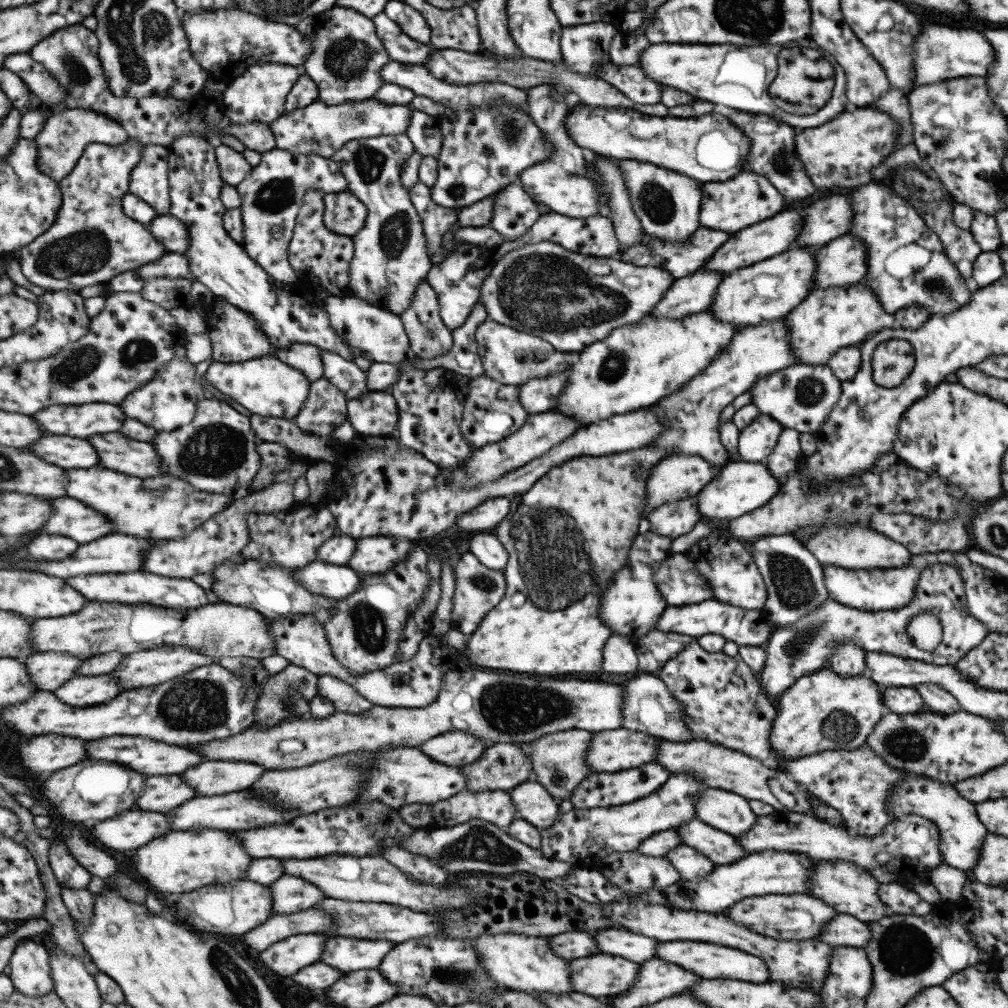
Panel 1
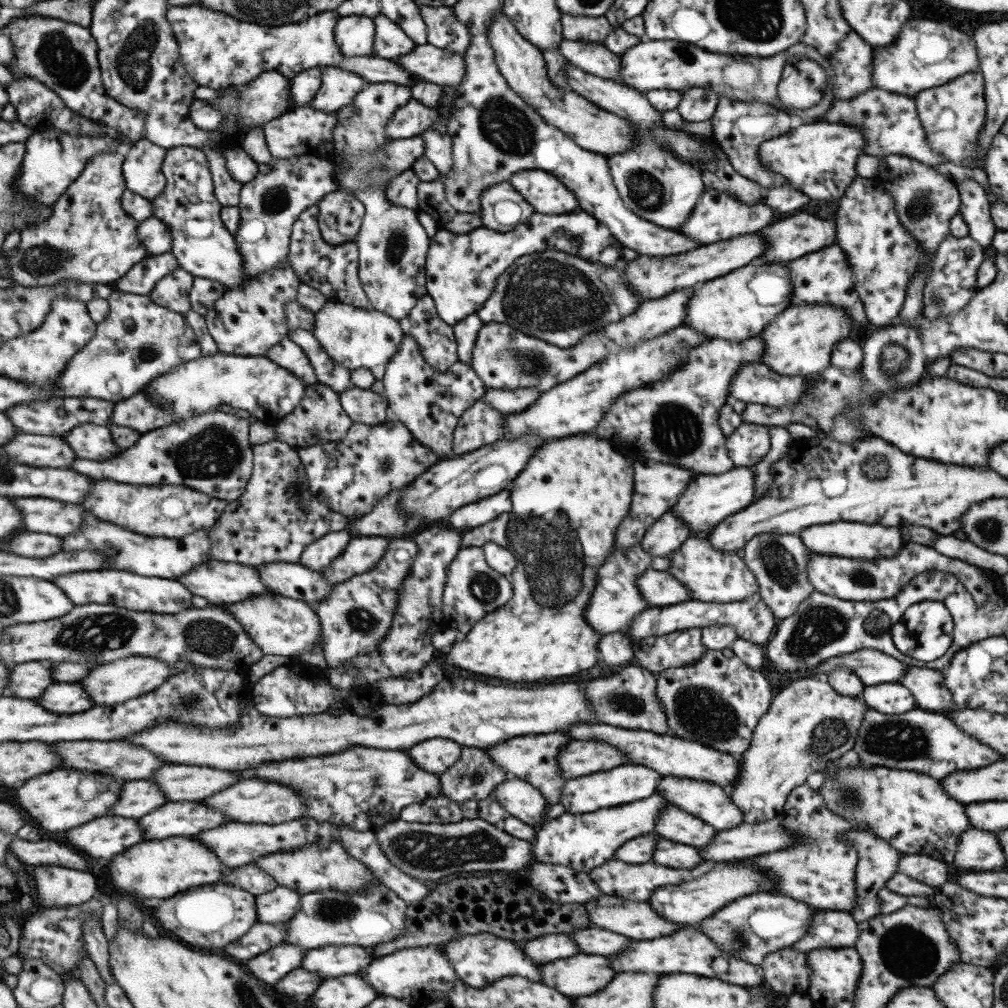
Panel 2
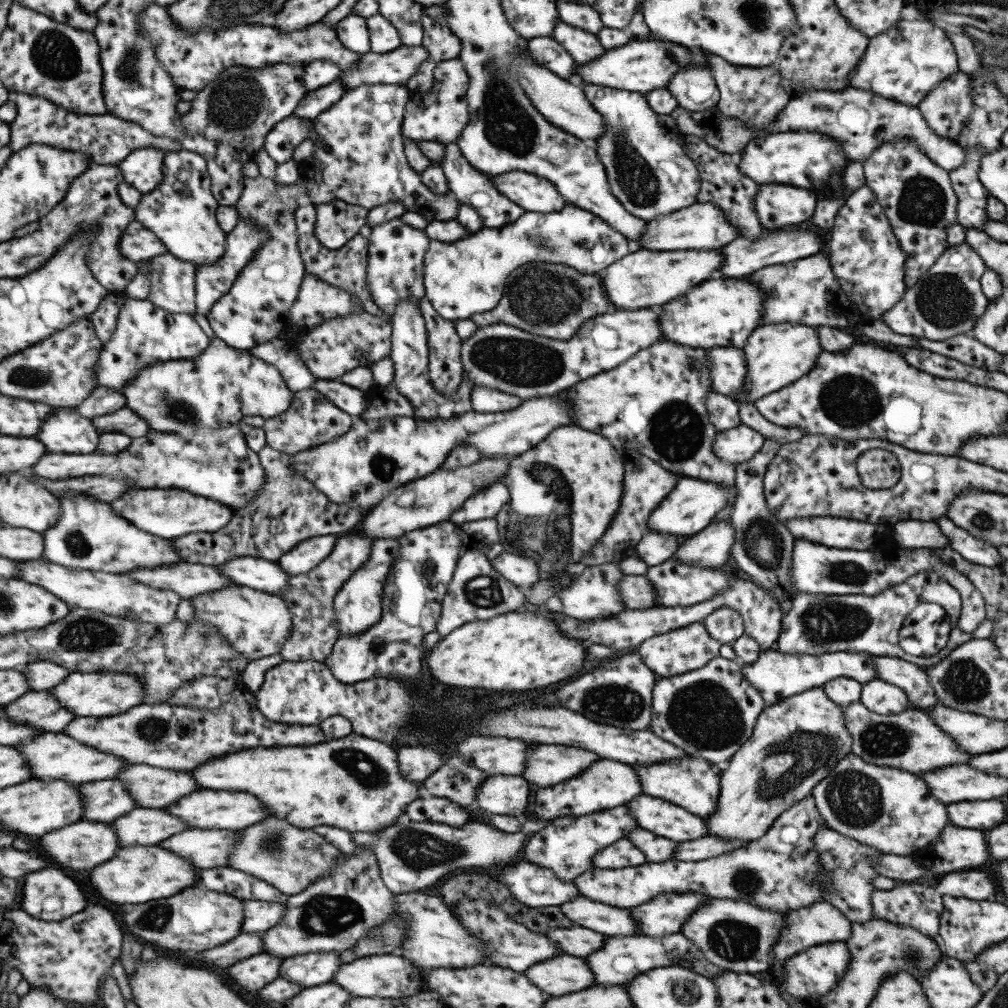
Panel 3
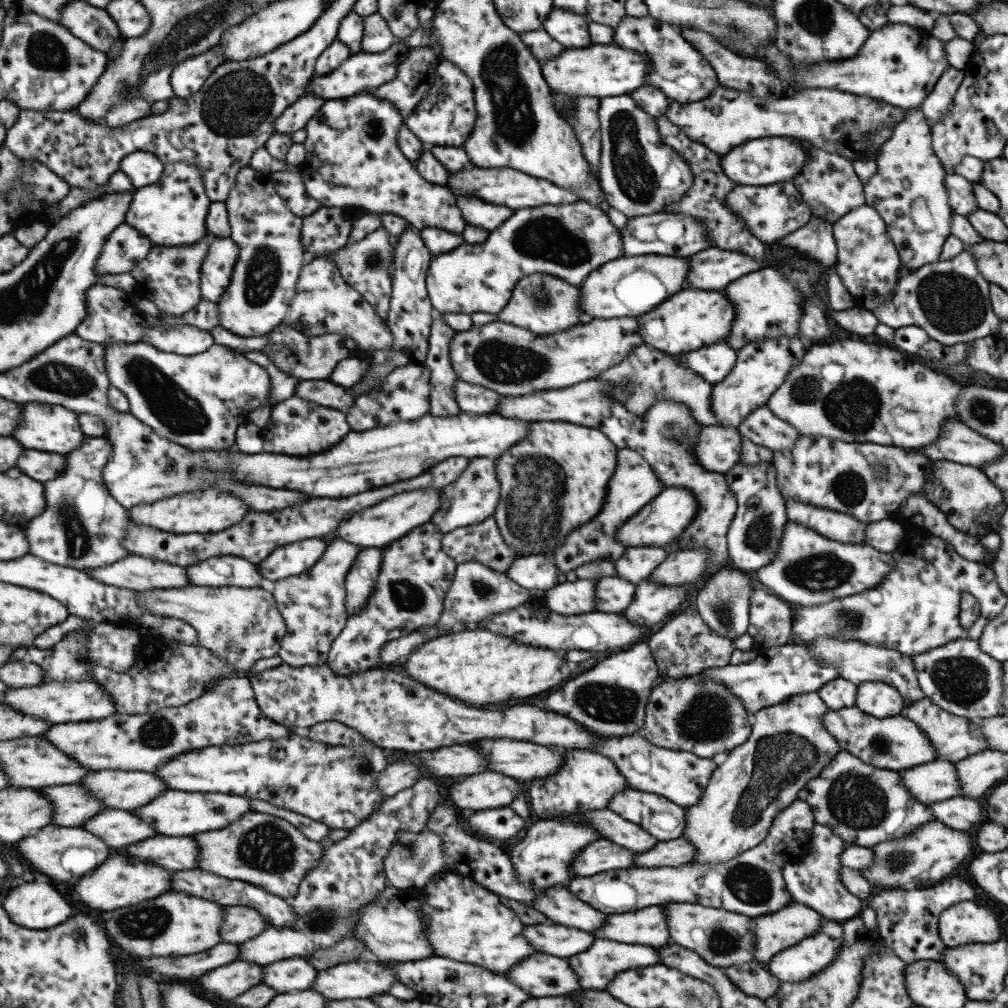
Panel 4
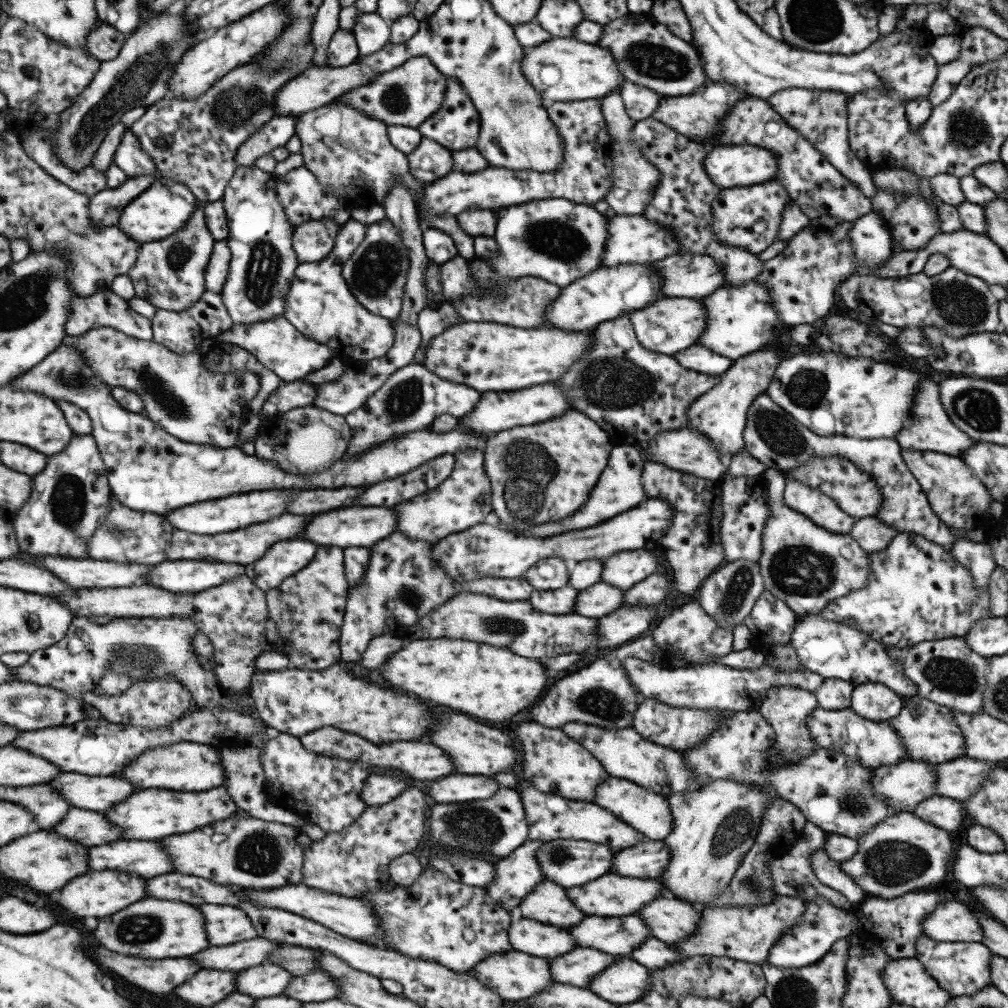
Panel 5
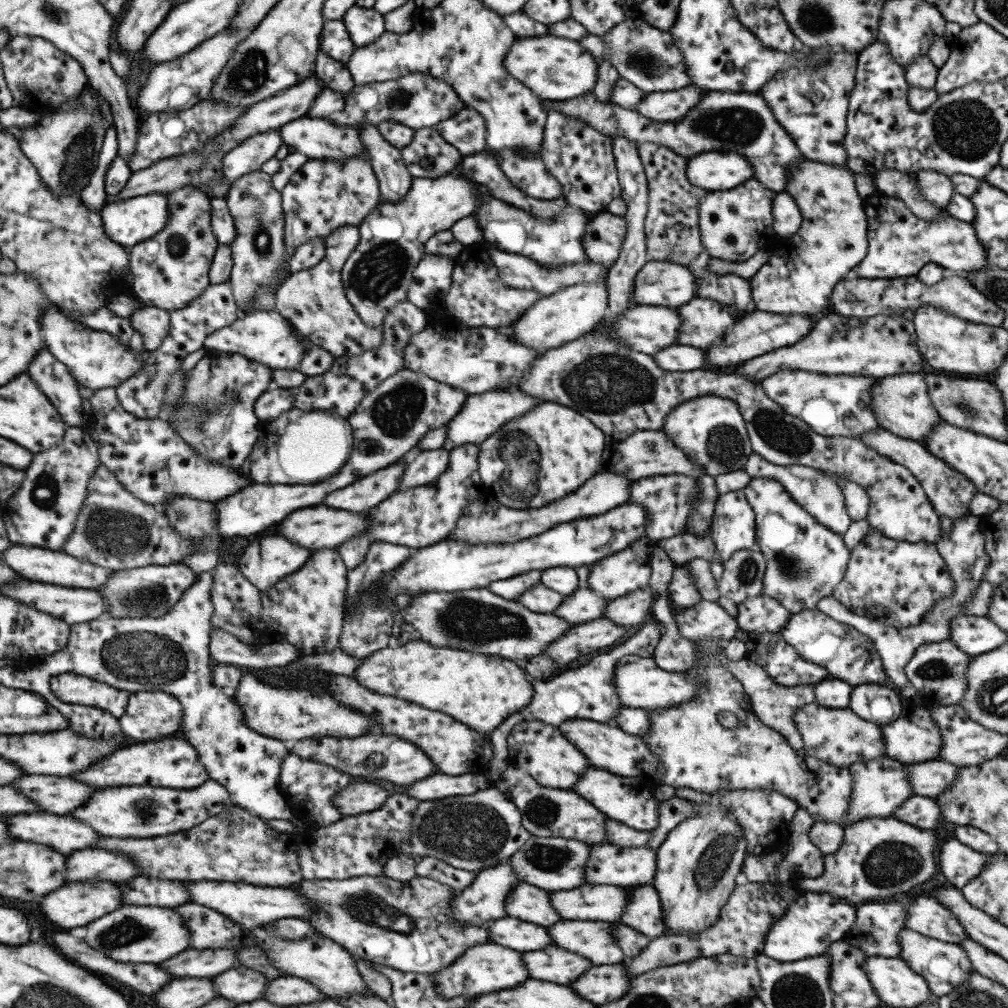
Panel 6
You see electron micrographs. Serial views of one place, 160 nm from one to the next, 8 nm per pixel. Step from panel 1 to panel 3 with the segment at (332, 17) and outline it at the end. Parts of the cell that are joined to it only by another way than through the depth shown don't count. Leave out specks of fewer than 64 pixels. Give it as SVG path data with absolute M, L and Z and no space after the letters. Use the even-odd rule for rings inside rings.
M348 15L334 24L337 40L351 52L362 55L369 51L368 30L365 19ZM336 79L321 88L307 91L290 116L314 119L323 110L333 105L346 90L346 86L342 85L340 79Z

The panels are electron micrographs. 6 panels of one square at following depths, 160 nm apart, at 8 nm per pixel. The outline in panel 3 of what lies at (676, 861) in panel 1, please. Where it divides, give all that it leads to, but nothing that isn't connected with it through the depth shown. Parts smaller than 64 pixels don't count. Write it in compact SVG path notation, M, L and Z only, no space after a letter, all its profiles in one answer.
M641 827L625 835L625 839L644 854L647 863L661 863L673 859L673 850L677 846L677 843L647 832Z

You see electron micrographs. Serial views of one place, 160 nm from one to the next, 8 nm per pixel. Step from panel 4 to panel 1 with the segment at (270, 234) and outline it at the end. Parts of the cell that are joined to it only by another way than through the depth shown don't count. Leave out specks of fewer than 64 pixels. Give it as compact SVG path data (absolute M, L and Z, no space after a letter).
M215 298L206 306L204 322L206 323L206 335L211 345L211 355L214 362L223 364L245 362L274 355L275 350L272 344L257 326L256 320L236 306L223 302L221 298Z

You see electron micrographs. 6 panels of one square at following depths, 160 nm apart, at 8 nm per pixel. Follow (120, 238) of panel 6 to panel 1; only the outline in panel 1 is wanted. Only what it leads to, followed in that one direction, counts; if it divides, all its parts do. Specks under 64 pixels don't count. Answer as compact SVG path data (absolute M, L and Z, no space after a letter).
M185 135L176 138L165 148L167 150L167 178L169 210L168 214L178 218L188 228L188 247L184 255L187 258L190 273L195 281L204 284L207 290L211 291L215 298L221 298L223 302L236 306L244 313L251 315L257 326L269 339L273 349L287 350L286 346L299 344L312 344L321 350L327 350L341 356L347 361L353 361L351 351L342 336L335 334L330 327L326 312L322 309L322 300L313 295L301 282L284 283L271 278L260 266L247 256L244 248L235 242L222 225L222 216L226 208L219 198L219 191L224 183L221 180L218 164L214 154L213 145L203 140L200 136Z

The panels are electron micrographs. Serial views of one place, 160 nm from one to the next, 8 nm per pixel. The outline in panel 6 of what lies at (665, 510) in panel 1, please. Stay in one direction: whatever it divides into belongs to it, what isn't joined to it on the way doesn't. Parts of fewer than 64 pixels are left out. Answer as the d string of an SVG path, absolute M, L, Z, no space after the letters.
M641 536L641 538L635 540L618 553L610 554L608 557L594 562L590 565L590 571L586 578L586 588L595 591L607 601L622 597L634 590L648 588L647 580L649 580L650 572L649 559L651 546L651 540L647 536Z

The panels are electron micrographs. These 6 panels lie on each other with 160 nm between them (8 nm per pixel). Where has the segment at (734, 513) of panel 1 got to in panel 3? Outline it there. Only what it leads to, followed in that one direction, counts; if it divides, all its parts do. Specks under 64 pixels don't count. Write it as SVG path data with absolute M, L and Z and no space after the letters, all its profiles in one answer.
M680 477L670 494L654 508L646 527L651 532L675 534L684 539L703 530L713 522L712 518L723 507L731 506L735 500L735 486L721 487L715 483L703 482L697 478Z

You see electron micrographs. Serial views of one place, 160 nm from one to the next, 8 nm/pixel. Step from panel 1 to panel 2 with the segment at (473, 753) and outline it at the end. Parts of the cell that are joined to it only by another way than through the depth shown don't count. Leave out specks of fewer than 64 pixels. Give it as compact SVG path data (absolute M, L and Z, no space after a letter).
M430 738L406 750L421 770L438 774L448 769L460 754L461 745L448 738Z

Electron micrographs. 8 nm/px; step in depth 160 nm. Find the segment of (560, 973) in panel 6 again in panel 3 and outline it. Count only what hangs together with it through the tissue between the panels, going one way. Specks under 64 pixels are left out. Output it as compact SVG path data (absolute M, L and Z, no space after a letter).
M669 934L662 937L651 938L651 936L625 936L625 938L605 938L599 952L587 956L587 966L591 966L595 984L623 984L631 980L633 976L647 972L651 968L680 967L691 970L708 979L715 976L723 976L725 970L709 962L703 953L695 946L689 938L679 934Z

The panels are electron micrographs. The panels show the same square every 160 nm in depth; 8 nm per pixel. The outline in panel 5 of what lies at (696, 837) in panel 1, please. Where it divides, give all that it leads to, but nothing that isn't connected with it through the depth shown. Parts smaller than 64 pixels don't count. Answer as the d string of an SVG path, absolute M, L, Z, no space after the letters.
M607 775L595 789L592 802L637 830L645 836L645 839L663 841L673 830L673 818L671 818L667 798L628 780Z

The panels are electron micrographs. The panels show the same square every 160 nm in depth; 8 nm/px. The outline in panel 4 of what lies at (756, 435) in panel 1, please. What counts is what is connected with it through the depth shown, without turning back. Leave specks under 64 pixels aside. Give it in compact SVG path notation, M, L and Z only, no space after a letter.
M704 426L694 444L699 466L709 472L727 472L738 462L743 436L731 427Z

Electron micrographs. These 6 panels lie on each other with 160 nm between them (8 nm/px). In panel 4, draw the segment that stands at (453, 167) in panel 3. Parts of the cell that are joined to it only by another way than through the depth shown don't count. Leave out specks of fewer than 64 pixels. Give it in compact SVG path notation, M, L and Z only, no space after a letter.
M474 196L456 197L456 205L466 224L477 226L487 231L495 230L514 211L507 206L493 206L490 202L475 200Z

